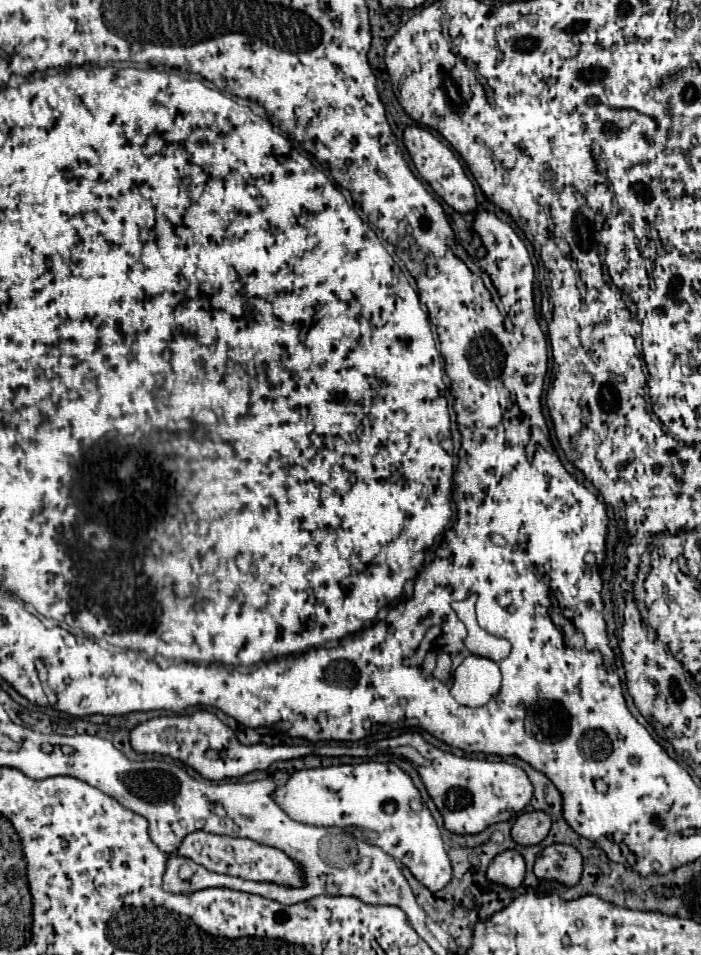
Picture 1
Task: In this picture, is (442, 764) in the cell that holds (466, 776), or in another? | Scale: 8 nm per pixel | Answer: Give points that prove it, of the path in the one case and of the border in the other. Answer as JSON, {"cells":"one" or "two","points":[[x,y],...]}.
{"cells":"one","points":[[455,766]]}

